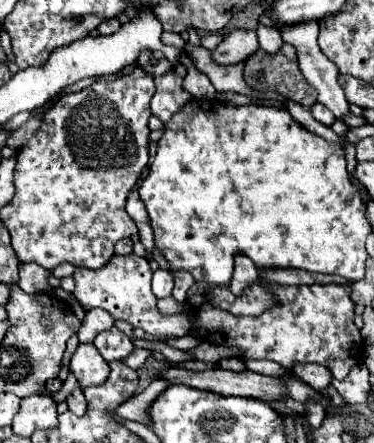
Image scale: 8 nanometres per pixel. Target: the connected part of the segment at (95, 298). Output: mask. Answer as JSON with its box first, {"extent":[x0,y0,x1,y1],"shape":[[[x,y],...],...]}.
{"extent":[73,254,191,338],"shape":[[[127,254],[127,256],[111,256],[109,264],[105,264],[99,270],[87,270],[87,268],[77,268],[75,270],[75,292],[73,296],[81,302],[85,310],[91,308],[103,308],[107,310],[115,320],[125,320],[133,324],[135,328],[145,330],[147,334],[153,334],[157,338],[165,336],[185,336],[191,326],[191,316],[187,312],[175,314],[175,316],[165,316],[157,308],[157,298],[151,292],[151,268],[149,262],[137,254]]]}

